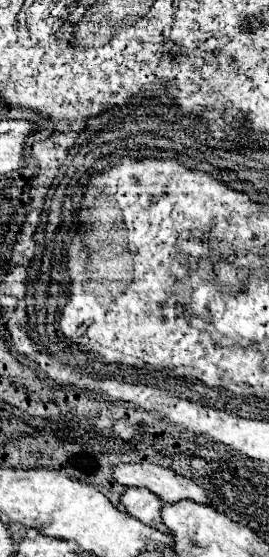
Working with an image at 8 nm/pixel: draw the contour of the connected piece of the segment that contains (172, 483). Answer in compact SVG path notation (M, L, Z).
M138 463L138 465L116 465L114 479L126 487L146 487L156 493L166 503L176 501L196 501L200 505L210 505L210 497L206 491L188 477L182 477L170 469L152 465L152 463Z

